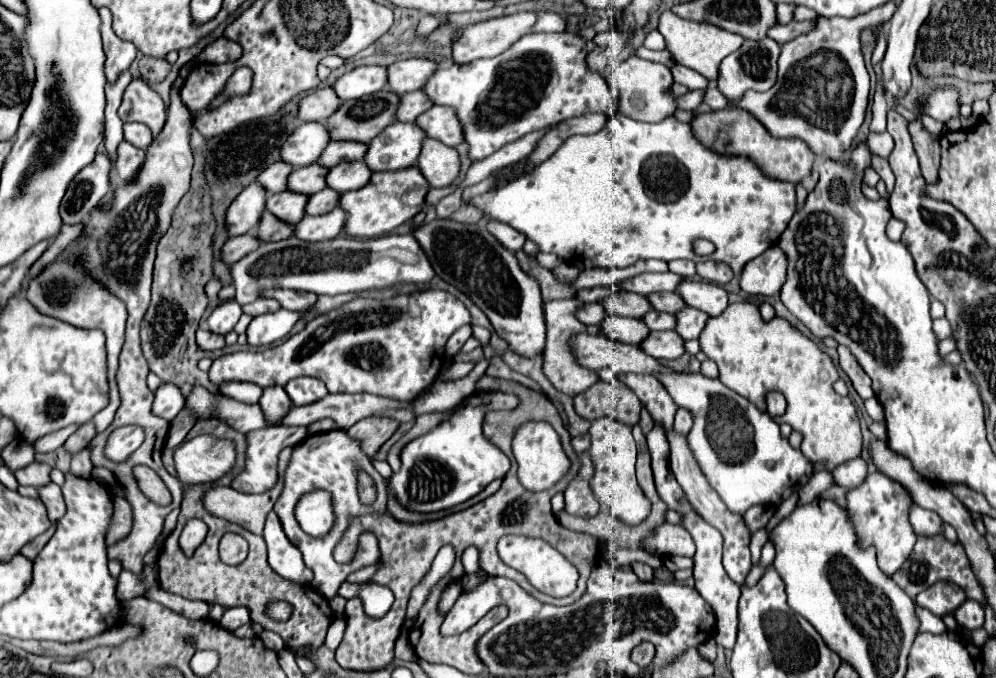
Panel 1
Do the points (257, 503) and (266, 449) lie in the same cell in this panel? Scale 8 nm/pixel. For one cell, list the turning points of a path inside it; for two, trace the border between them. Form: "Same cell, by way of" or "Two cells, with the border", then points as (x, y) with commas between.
Two cells, with the border (231, 487), (234, 487), (238, 492), (246, 494), (261, 494), (271, 490), (278, 481), (278, 454), (284, 448), (293, 447)

